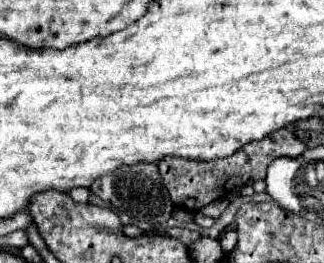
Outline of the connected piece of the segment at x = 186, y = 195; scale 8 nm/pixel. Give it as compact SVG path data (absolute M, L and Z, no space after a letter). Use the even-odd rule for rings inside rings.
M287 128L275 130L273 134L269 134L267 138L259 140L259 142L249 142L247 146L243 146L241 150L237 150L235 154L227 156L227 158L217 158L211 162L195 162L195 160L183 160L183 158L163 158L157 166L161 172L161 178L165 182L165 188L169 190L169 196L175 204L187 206L189 210L201 210L203 206L211 204L213 200L221 198L225 192L233 190L235 186L243 186L249 180L263 180L265 178L265 170L269 166L271 160L279 158L279 156L301 156L305 152L305 142L301 142L299 138L295 138L293 132L289 132Z

